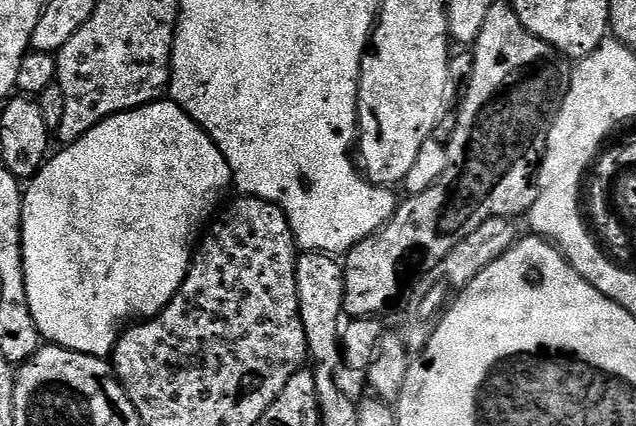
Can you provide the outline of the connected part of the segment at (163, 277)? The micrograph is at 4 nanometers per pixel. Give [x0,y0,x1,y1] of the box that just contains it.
[21,98,232,357]

